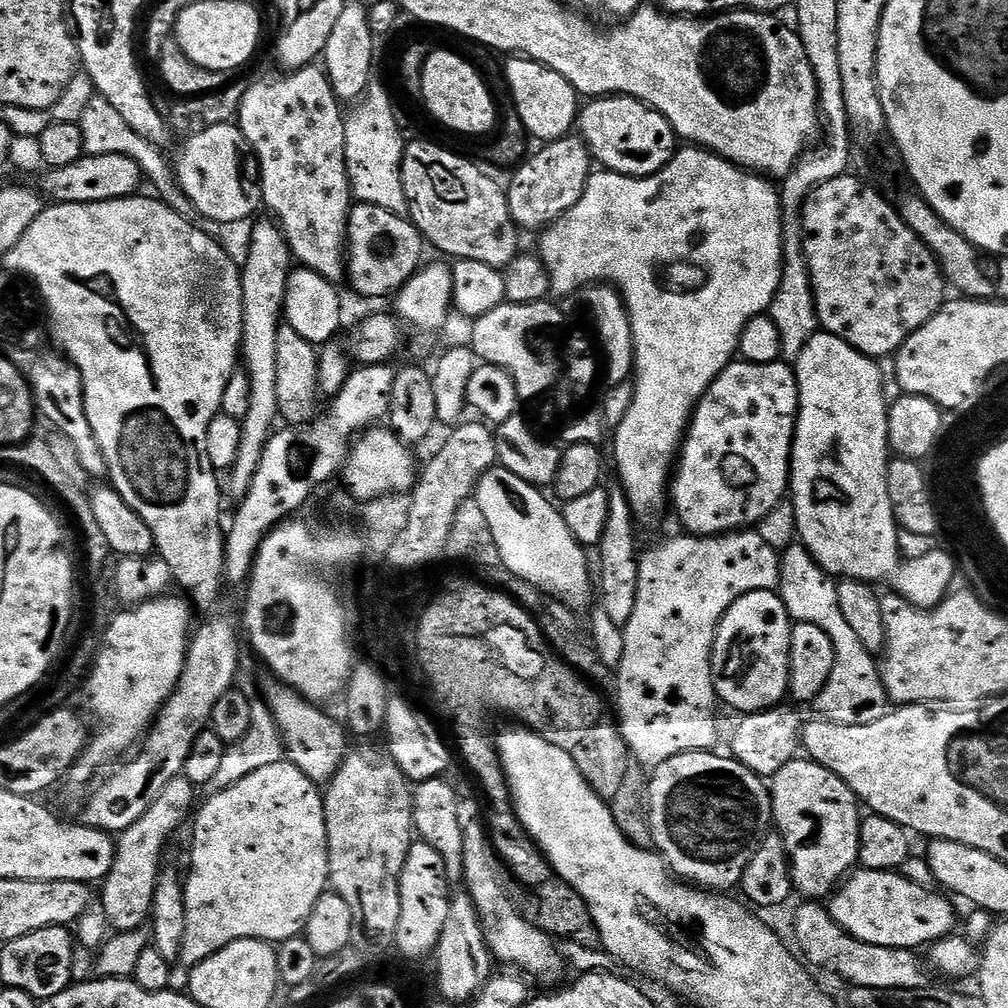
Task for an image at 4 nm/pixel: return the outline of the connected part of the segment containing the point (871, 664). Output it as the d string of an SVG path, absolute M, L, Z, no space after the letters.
M792 544L780 557L780 586L778 595L786 606L789 616L797 624L817 624L830 634L834 642L834 670L830 678L814 701L819 715L826 720L841 722L867 722L882 718L889 711L888 691L884 689L884 680L880 676L878 660L873 653L862 646L858 634L854 634L842 606L838 606L837 581L825 572L822 566L809 554L803 544Z

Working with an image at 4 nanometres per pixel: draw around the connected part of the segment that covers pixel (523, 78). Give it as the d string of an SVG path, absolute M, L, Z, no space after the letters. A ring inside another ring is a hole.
M512 58L505 66L508 84L512 87L511 103L515 104L529 137L540 139L540 142L560 140L573 131L578 120L578 93L572 89L570 82L554 70L550 70L537 60Z

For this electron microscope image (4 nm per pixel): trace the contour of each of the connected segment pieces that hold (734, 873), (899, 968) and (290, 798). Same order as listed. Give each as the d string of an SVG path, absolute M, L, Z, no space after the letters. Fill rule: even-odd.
M712 750L707 752L687 752L686 754L678 754L674 758L659 764L651 773L648 781L648 817L652 827L652 843L655 851L664 857L669 869L681 881L691 882L704 890L732 890L728 888L735 889L739 885L746 866L750 866L750 858L754 858L758 846L764 841L765 836L769 835L770 829L773 827L772 794L769 785L761 777L755 776L750 770L746 770L746 766L739 764L731 755L715 756L716 754Z
M800 903L804 904L798 905L796 913L794 913L793 916L790 916L790 928L792 924L792 932L796 935L796 944L800 947L800 949L798 949L799 955L803 957L803 959L807 961L813 969L829 968L830 971L837 972L842 979L849 980L849 985L857 988L871 988L880 994L883 994L883 992L896 994L902 991L918 990L919 987L926 987L930 984L930 978L928 978L929 969L926 967L926 964L926 969L924 969L923 962L916 957L919 955L917 955L913 949L870 946L866 942L862 942L858 938L854 938L846 930L842 930L842 926L838 926L838 922L834 922L832 920L831 911L829 911L823 903Z
M287 759L263 766L247 774L241 781L234 782L232 786L213 792L204 805L199 805L192 824L192 865L188 868L188 876L183 881L184 901L186 902L186 934L182 938L182 954L179 963L185 964L188 970L194 969L203 960L210 958L216 952L222 951L230 942L239 940L266 940L279 942L289 940L303 933L306 922L310 918L310 910L314 910L314 902L329 887L328 878L328 835L326 834L326 818L324 817L324 798L321 789L298 766L294 766Z

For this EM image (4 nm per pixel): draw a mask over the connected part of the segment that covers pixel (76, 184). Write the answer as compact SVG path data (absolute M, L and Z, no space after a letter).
M126 154L85 155L78 162L70 162L70 166L53 168L44 173L42 192L49 201L58 204L89 204L90 202L106 202L121 200L127 196L137 195L141 191L140 183L145 183L144 171L134 162L134 158L126 158Z

